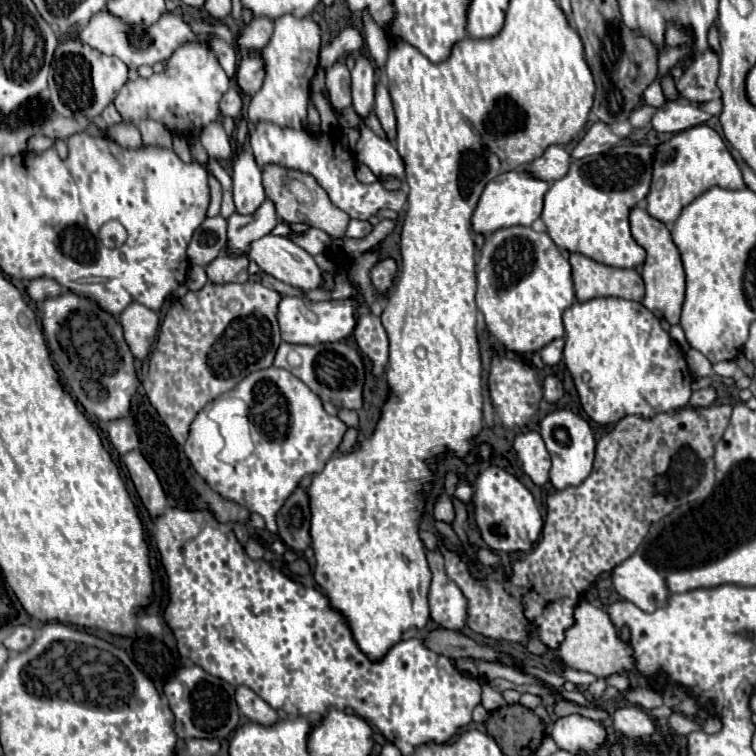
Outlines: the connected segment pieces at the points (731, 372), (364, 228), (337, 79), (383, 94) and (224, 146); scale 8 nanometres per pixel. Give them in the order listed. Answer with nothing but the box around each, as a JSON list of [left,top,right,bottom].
[[712,360,738,376],[346,220,372,238],[326,62,352,112],[374,82,396,142],[200,122,232,160]]

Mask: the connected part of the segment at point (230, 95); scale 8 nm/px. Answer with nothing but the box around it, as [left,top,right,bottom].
[220,86,242,118]

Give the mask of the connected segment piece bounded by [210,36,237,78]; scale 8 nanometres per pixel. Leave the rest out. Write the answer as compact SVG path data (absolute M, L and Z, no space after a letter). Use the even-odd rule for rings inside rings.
M214 36L212 40L210 40L210 48L214 48L214 54L218 56L218 60L220 60L220 64L222 64L222 68L226 70L226 74L232 78L236 74L236 61L237 61L237 53L232 46L228 46L222 38L218 38L218 36Z

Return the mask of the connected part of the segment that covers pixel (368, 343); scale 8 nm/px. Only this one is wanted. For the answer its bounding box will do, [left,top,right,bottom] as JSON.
[354,314,388,376]

